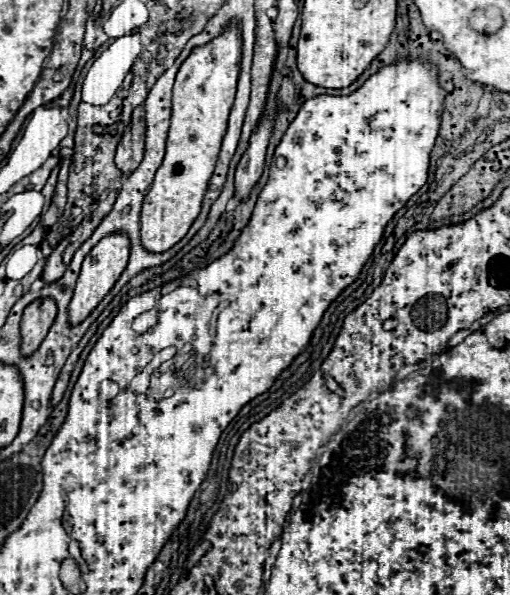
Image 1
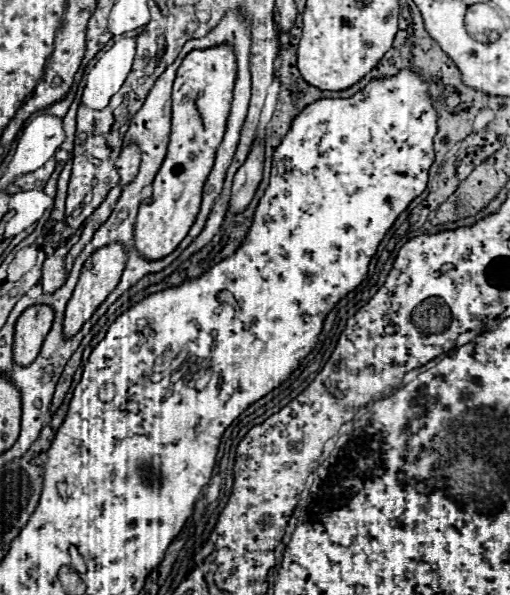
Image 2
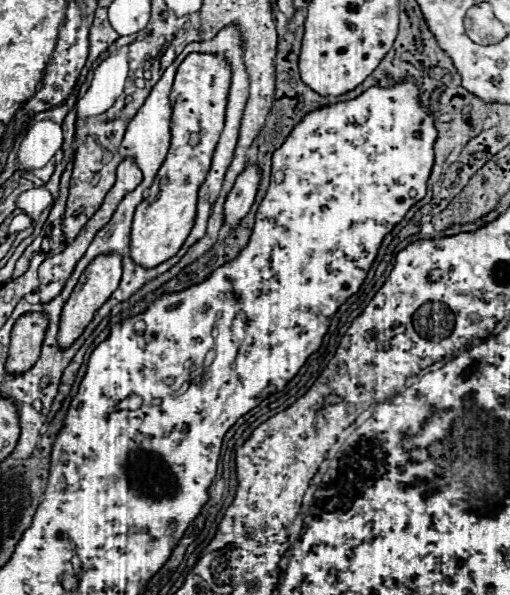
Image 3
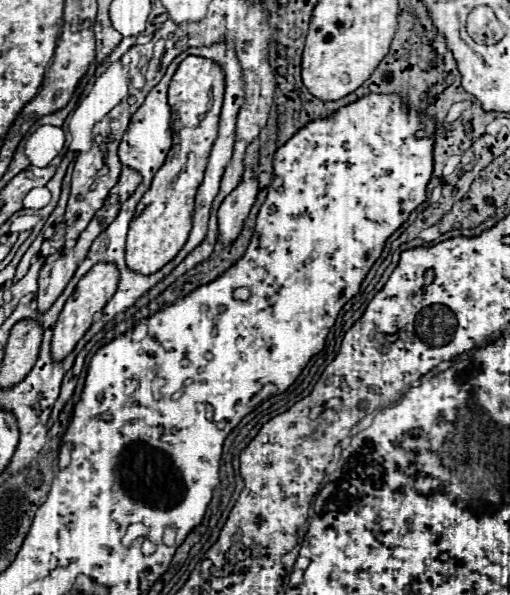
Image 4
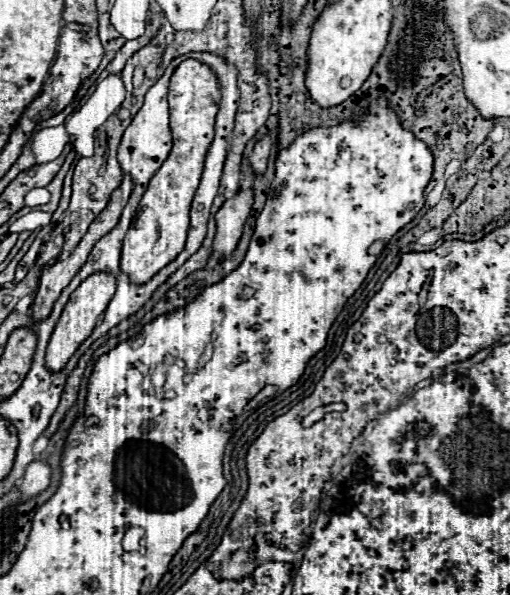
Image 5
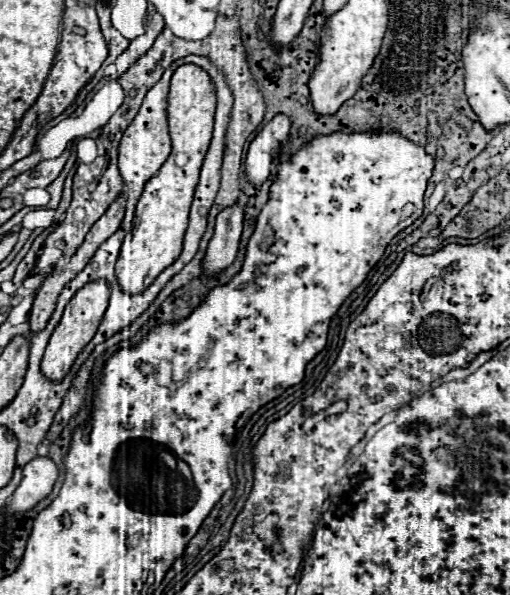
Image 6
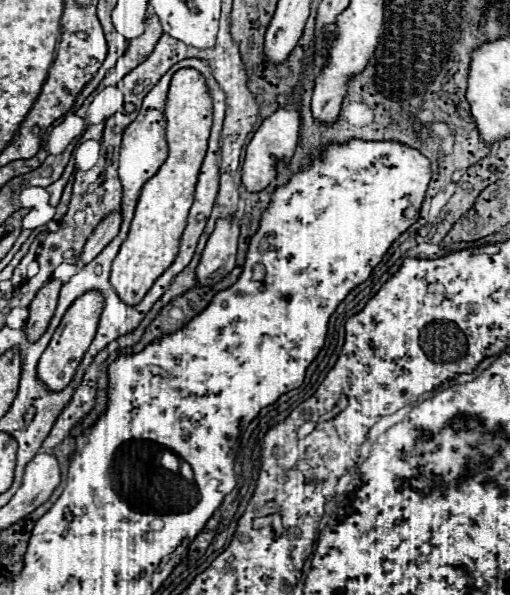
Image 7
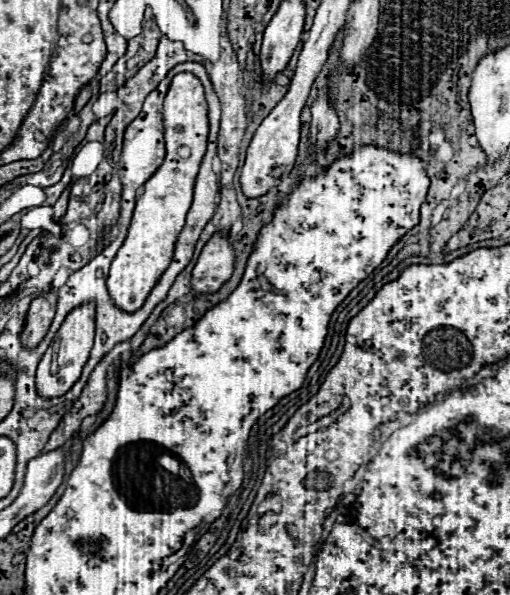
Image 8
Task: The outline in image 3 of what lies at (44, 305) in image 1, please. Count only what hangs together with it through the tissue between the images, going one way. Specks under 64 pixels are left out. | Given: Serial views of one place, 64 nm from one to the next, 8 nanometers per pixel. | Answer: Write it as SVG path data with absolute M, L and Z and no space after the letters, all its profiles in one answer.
M40 312L24 314L16 320L12 328L10 350L8 350L8 360L6 360L8 374L14 376L14 374L28 372L36 364L46 328L48 328L48 318Z

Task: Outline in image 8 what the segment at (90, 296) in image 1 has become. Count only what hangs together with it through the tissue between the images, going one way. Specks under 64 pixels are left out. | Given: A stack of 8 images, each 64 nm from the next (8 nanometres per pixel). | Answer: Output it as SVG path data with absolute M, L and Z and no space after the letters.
M94 302L78 306L76 310L72 310L68 314L68 318L64 320L64 324L60 326L60 330L56 332L50 348L46 350L46 354L42 356L40 364L38 364L38 372L36 372L36 392L42 398L58 398L64 396L80 378L82 368L90 356L90 348L94 344Z

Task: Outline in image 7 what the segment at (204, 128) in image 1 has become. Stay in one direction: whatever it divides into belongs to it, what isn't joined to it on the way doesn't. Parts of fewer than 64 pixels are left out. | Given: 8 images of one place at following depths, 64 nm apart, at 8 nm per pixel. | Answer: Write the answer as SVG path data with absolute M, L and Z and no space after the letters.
M192 68L178 70L172 76L170 92L168 92L168 98L166 98L168 158L160 166L160 170L144 184L142 194L138 198L136 212L134 212L134 220L130 224L128 238L122 242L120 252L118 252L118 256L114 258L114 264L112 264L110 284L112 284L112 288L118 294L118 298L124 304L130 304L130 306L138 304L138 300L142 300L142 296L146 296L146 292L152 288L154 280L158 276L162 276L162 272L166 272L166 268L170 268L170 264L174 262L174 258L178 254L180 236L182 236L182 232L186 228L186 218L188 218L188 210L190 210L192 200L194 200L194 188L196 188L196 182L198 182L200 166L202 166L202 160L206 156L210 126L212 126L212 98L208 96L208 88L206 88L204 78Z

